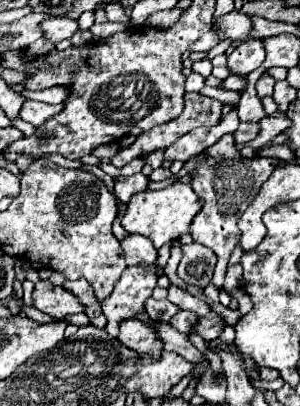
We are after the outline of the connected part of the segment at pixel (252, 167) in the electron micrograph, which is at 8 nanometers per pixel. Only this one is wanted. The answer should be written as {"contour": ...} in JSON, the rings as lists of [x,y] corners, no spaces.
{"contour":[[[230,134],[220,138],[220,142],[210,146],[206,152],[210,154],[208,160],[198,170],[189,173],[194,176],[192,178],[192,188],[196,190],[196,194],[204,202],[202,210],[194,216],[194,222],[190,226],[190,234],[194,236],[196,242],[200,242],[200,244],[204,244],[204,246],[208,246],[216,252],[218,264],[216,264],[216,270],[214,270],[212,284],[220,290],[222,282],[224,282],[230,252],[238,244],[238,238],[240,238],[240,230],[238,230],[236,222],[238,222],[240,214],[254,200],[260,186],[268,180],[268,176],[276,168],[278,160],[276,158],[252,158],[252,162],[244,162],[238,148],[234,146],[234,140],[232,140]]]}

